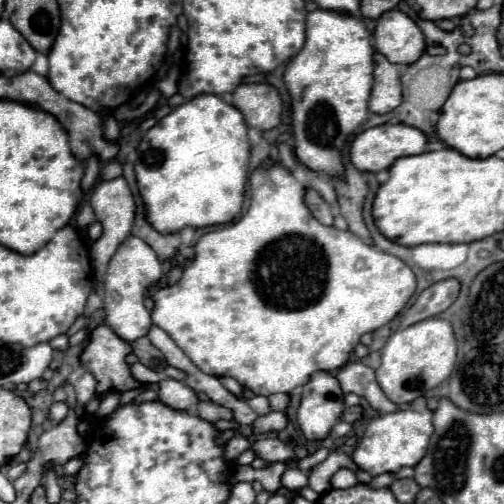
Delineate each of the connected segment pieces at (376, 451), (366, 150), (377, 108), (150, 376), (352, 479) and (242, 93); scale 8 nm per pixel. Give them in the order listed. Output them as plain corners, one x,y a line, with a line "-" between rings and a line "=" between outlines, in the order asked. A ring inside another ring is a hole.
418,397
404,411
374,417
368,423
360,443
356,445
352,459
372,477
382,473
396,473
400,467
416,467
416,463
420,463
420,459
426,455
432,431
432,411
426,405
426,397
=
398,123
398,125
380,125
380,127
372,127
372,129
366,129
364,133
360,133
354,143
352,143
352,149
350,149
350,161
354,163
356,169
360,171
370,171
370,173
378,173
382,169
388,169
392,167
392,163
400,157
406,157
406,155
418,155
418,153
424,153
426,151
426,135
416,129
416,127
410,127
410,125
404,125
404,123
=
376,53
374,67
374,87
370,95
370,111
372,113
388,113
402,103
402,83
398,65
384,59
384,55
=
134,363
130,369
132,369
134,379
136,379
138,383
142,383
142,385
154,385
154,383
160,381
160,375
158,375
154,369
150,369
150,367
142,365
142,363
=
340,469
332,477
332,487
334,489
348,489
348,487
354,487
356,483
358,483
358,479
350,469
=
242,83
234,91
232,105
244,115
244,121
260,131
274,129
280,123
282,99
266,83

